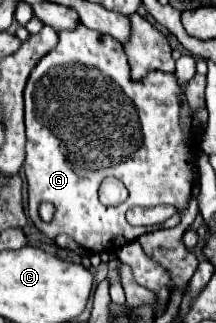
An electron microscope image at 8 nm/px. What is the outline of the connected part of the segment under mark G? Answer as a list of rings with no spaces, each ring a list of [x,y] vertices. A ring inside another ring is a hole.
[[[78,25],[74,31],[60,31],[58,35],[60,41],[56,49],[42,57],[42,61],[34,67],[24,89],[28,137],[24,173],[28,181],[30,219],[50,239],[66,233],[90,253],[118,253],[126,243],[136,241],[142,233],[176,227],[180,223],[180,211],[190,201],[196,155],[192,147],[184,145],[180,133],[180,87],[176,75],[158,71],[148,73],[142,81],[132,81],[124,47],[110,35],[86,29],[84,25]],[[104,177],[116,177],[126,185],[128,201],[120,207],[104,207],[98,201],[98,187]],[[42,201],[56,205],[56,215],[50,223],[44,223],[38,217],[38,205]],[[162,203],[176,207],[178,213],[152,227],[132,227],[126,221],[126,211],[130,207],[154,207]]]

